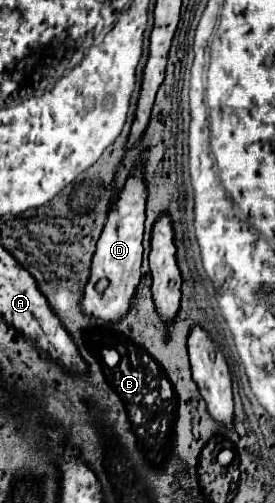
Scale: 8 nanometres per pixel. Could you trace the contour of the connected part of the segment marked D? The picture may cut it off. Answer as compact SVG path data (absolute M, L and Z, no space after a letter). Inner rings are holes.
M138 167L136 171L130 173L124 191L116 197L108 211L108 221L104 225L104 231L98 239L98 247L94 253L92 261L92 275L90 281L84 287L84 295L80 299L82 311L88 317L98 317L104 321L118 321L130 311L130 301L134 299L136 287L140 283L142 271L142 233L144 233L144 209L146 209L146 179L144 179L144 169ZM100 279L106 279L108 285L104 291L96 289L96 283Z

